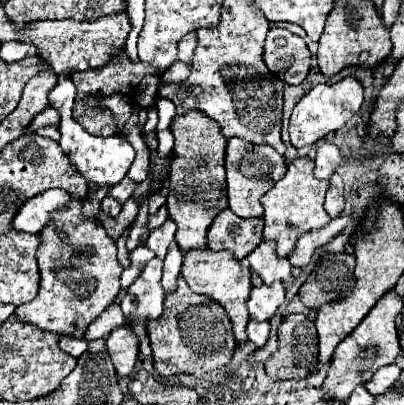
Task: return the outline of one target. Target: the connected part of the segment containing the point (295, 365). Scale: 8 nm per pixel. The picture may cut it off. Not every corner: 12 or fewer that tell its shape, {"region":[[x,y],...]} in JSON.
{"region":[[288,315],[278,351],[266,361],[274,381],[304,379],[318,365],[318,337],[304,315]]}

